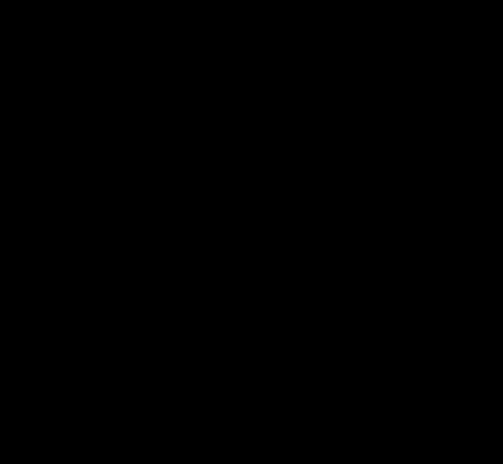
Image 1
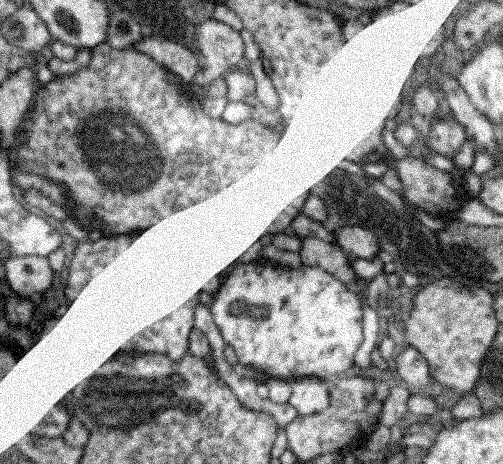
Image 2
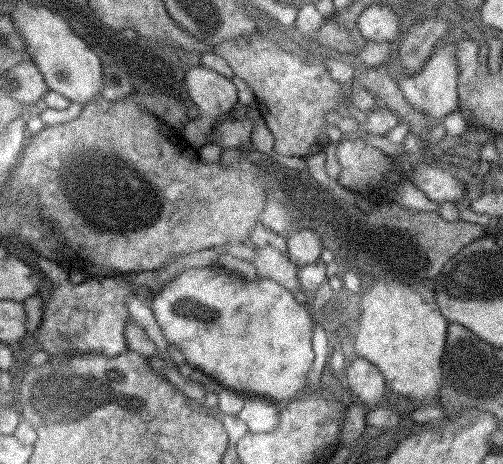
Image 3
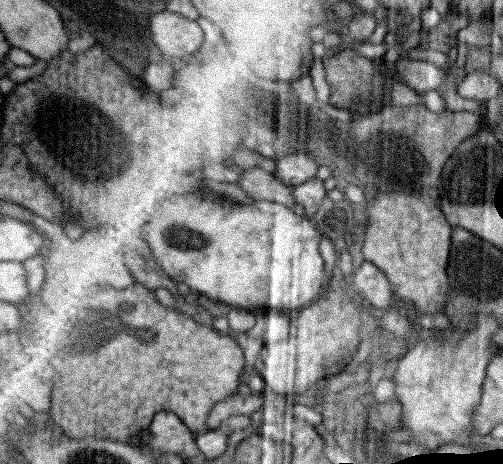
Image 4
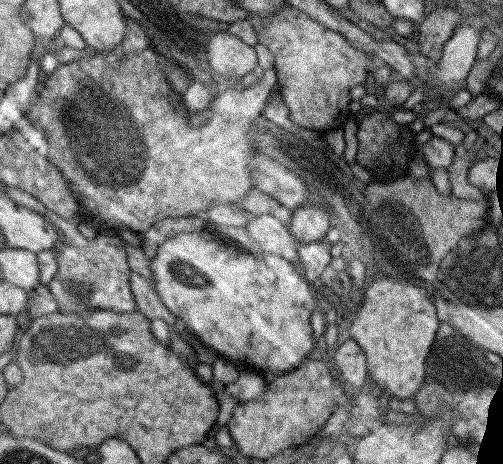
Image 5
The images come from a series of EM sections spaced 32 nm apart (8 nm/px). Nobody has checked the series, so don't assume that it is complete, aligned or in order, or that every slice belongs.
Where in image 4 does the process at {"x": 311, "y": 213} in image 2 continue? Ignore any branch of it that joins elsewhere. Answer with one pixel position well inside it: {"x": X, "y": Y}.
{"x": 266, "y": 142}

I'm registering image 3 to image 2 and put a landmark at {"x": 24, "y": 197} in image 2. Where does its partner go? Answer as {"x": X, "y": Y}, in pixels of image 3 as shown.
{"x": 4, "y": 237}

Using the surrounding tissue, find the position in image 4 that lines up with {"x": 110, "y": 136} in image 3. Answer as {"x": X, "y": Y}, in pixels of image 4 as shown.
{"x": 77, "y": 87}

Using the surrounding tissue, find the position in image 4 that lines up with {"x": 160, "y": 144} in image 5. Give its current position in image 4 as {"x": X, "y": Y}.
{"x": 141, "y": 129}

